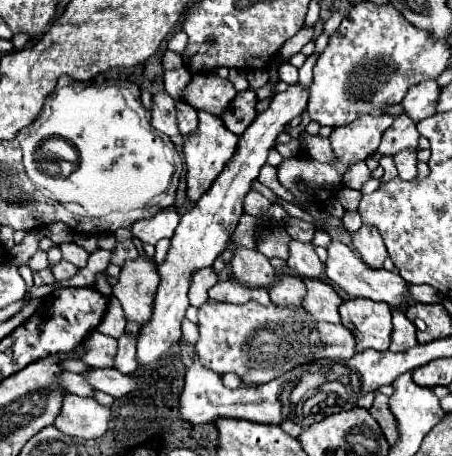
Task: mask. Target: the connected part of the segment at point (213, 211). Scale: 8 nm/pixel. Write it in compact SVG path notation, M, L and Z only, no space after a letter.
M299 83L291 85L285 93L275 93L273 103L267 111L259 113L255 121L245 129L239 137L237 153L225 165L221 175L213 181L209 191L195 203L191 211L181 217L181 223L171 239L171 249L167 253L165 263L159 265L161 285L153 303L153 315L149 323L143 323L137 337L137 361L139 365L149 365L159 361L175 341L181 339L181 319L185 319L185 309L189 307L187 289L189 289L189 275L195 269L211 267L217 255L225 249L225 243L233 235L243 211L243 199L251 189L251 183L257 179L259 169L267 163L267 151L273 147L275 137L283 131L283 127L307 107L309 91L301 89Z

